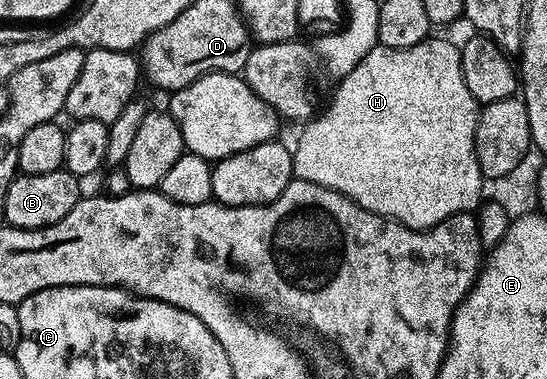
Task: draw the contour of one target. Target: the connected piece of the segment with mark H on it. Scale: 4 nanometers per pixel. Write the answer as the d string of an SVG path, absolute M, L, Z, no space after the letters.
M429 38L418 46L409 48L385 48L377 46L350 70L337 84L336 93L328 104L324 113L307 121L303 125L304 133L300 136L296 148L291 149L292 153L292 174L295 179L314 182L318 186L326 186L330 190L340 192L343 196L349 196L355 204L366 210L376 212L380 216L387 216L397 220L399 224L405 224L408 228L423 230L433 228L438 222L450 218L459 212L472 212L478 208L484 194L482 194L482 183L484 177L481 168L478 166L476 154L476 128L479 116L480 105L470 94L470 86L466 86L466 78L462 74L462 62L460 61L461 49L456 48L448 40L435 40Z

